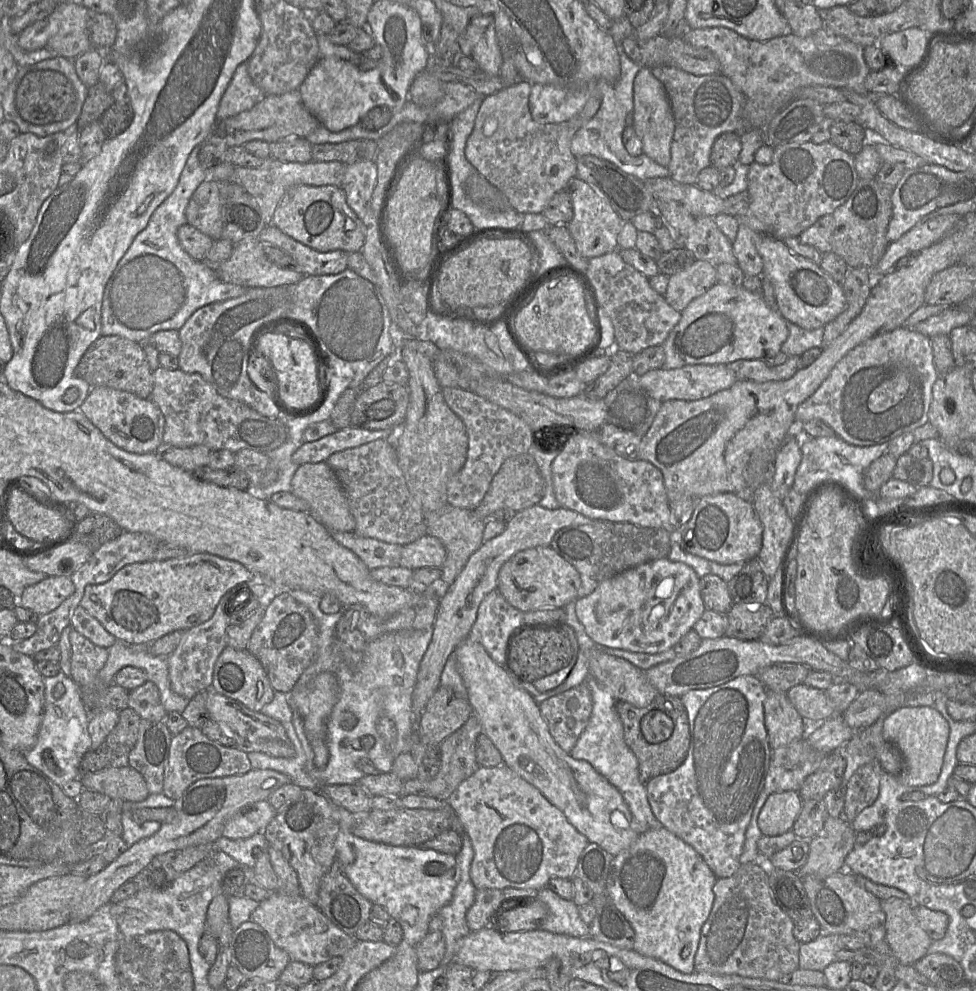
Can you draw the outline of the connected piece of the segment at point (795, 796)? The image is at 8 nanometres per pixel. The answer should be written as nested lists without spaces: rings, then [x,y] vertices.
[[[787,790],[770,794],[764,803],[758,826],[765,836],[776,836],[793,829],[803,801],[799,792]]]

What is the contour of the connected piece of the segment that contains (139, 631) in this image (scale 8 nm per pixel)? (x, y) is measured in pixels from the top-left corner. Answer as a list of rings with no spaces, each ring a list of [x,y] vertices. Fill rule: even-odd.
[[[209,553],[188,554],[126,565],[109,581],[87,585],[80,606],[118,641],[151,644],[173,631],[188,630],[208,621],[227,592],[253,579],[254,573],[239,562]]]

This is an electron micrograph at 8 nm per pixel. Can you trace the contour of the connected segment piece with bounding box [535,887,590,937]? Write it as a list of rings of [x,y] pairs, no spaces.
[[[547,887],[539,890],[535,899],[544,903],[548,911],[540,930],[573,937],[590,935],[590,926],[581,919],[573,900],[564,899]]]

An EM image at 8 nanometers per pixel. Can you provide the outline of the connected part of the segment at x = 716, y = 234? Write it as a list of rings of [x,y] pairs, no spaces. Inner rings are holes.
[[[710,216],[695,217],[684,247],[693,252],[696,260],[707,260],[715,266],[737,264],[733,242],[719,229]]]

